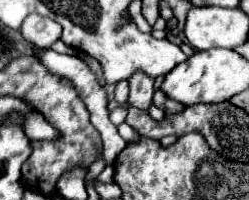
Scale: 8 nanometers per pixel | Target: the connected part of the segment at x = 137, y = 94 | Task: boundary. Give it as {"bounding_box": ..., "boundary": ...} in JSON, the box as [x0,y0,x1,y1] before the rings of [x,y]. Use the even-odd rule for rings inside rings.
{"bounding_box":[127,73,155,111],"boundary":[[[135,73],[129,79],[129,101],[127,103],[137,109],[147,111],[153,105],[153,93],[155,93],[153,79],[149,79],[147,75]]]}

